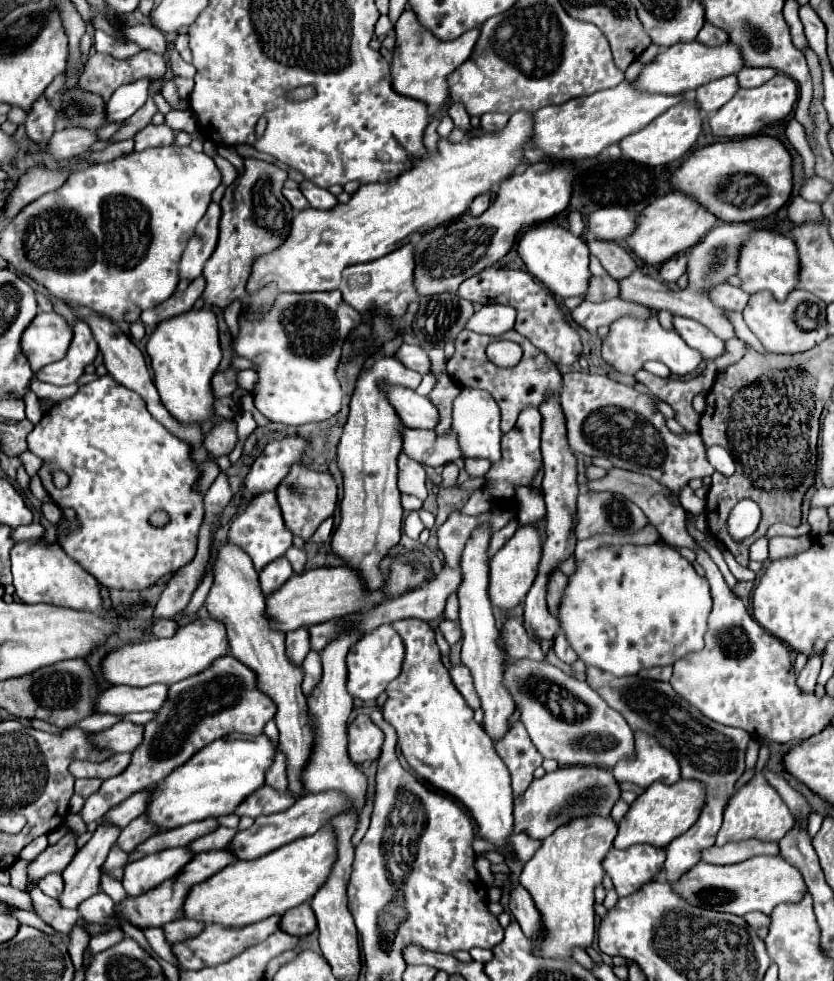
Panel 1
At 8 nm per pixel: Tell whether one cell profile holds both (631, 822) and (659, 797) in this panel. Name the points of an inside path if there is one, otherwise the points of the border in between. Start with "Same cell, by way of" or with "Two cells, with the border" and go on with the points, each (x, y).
Same cell, by way of (648, 800)

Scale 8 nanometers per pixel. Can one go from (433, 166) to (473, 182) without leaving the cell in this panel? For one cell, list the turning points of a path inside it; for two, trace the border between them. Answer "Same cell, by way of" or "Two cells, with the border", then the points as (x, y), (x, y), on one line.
Same cell, by way of (451, 178)

